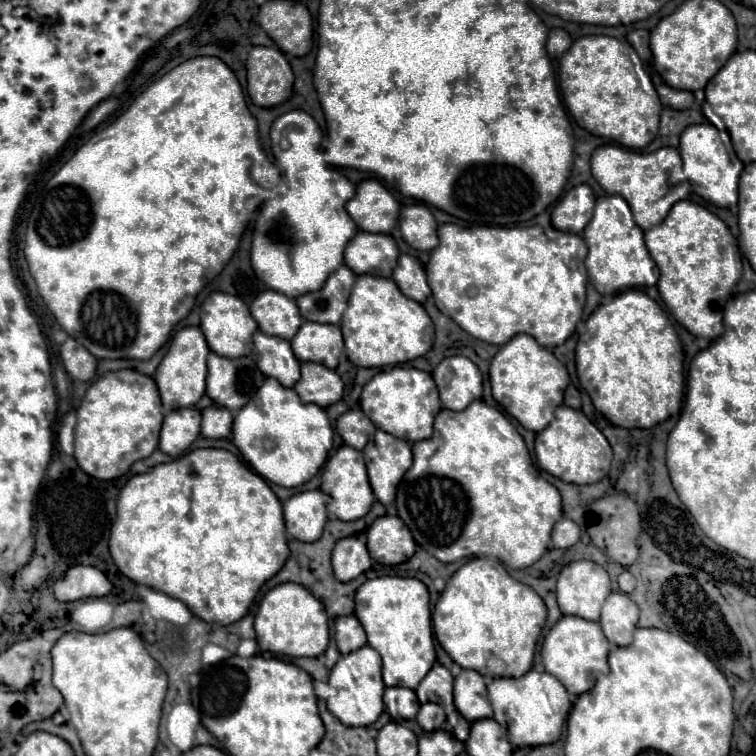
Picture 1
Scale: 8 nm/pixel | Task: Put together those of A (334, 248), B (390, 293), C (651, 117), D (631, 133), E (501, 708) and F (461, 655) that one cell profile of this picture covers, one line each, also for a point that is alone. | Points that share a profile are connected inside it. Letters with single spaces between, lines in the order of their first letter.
A
B
C D
E
F

